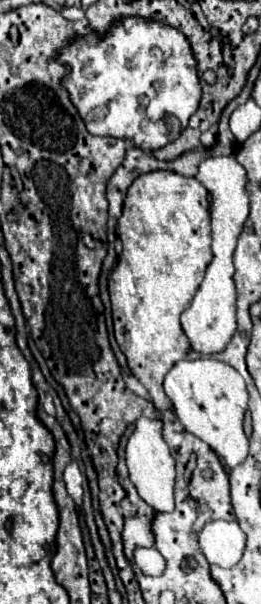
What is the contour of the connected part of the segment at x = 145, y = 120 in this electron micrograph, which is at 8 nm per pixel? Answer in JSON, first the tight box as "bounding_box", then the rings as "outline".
{"bounding_box":[59,17,201,153],"outline":[[[127,17],[119,21],[119,25],[109,29],[105,39],[101,39],[97,33],[89,33],[73,41],[71,45],[67,45],[67,49],[63,49],[59,61],[63,61],[63,65],[67,67],[63,87],[69,91],[71,101],[83,117],[85,127],[91,135],[131,139],[141,151],[151,153],[175,141],[187,127],[189,117],[199,109],[201,85],[189,41],[177,29],[171,29],[161,21]]]}

